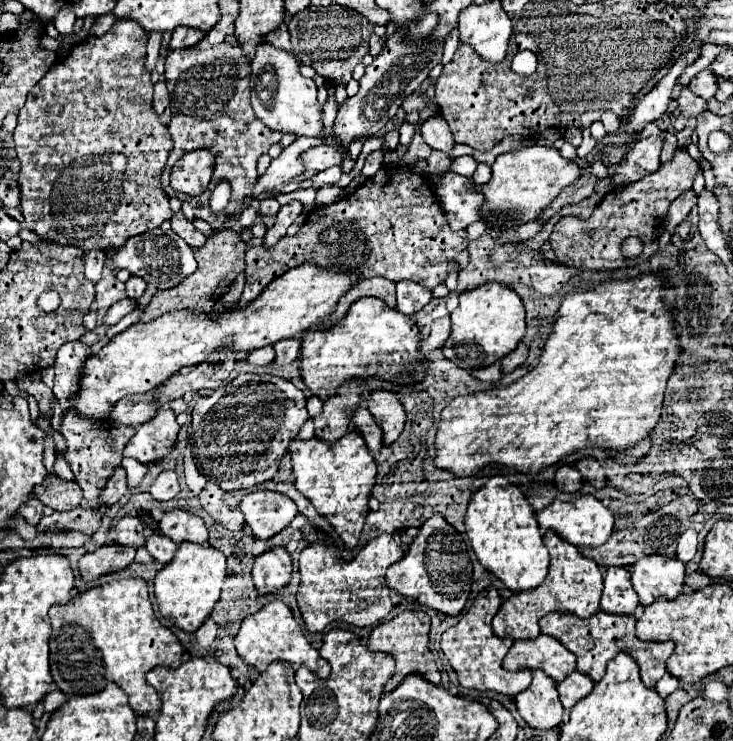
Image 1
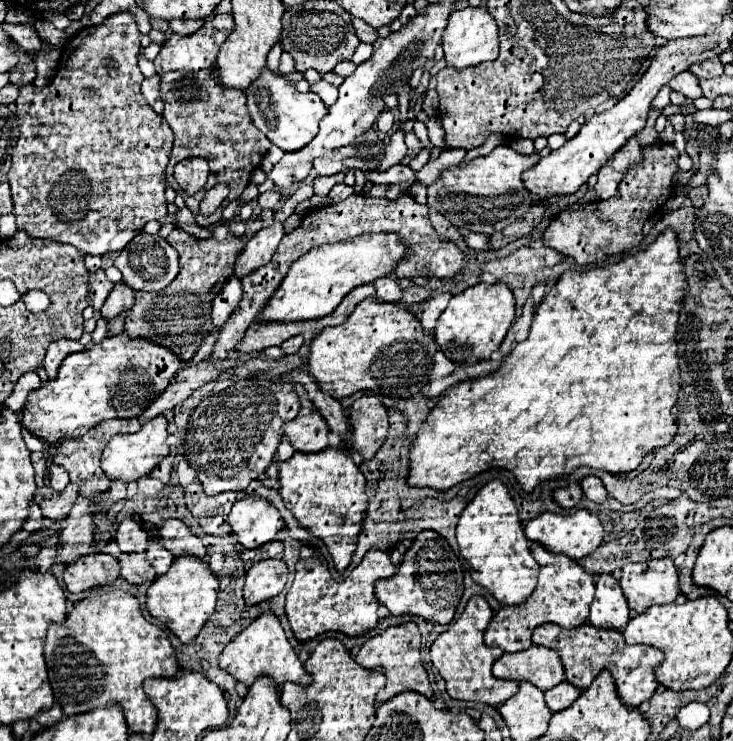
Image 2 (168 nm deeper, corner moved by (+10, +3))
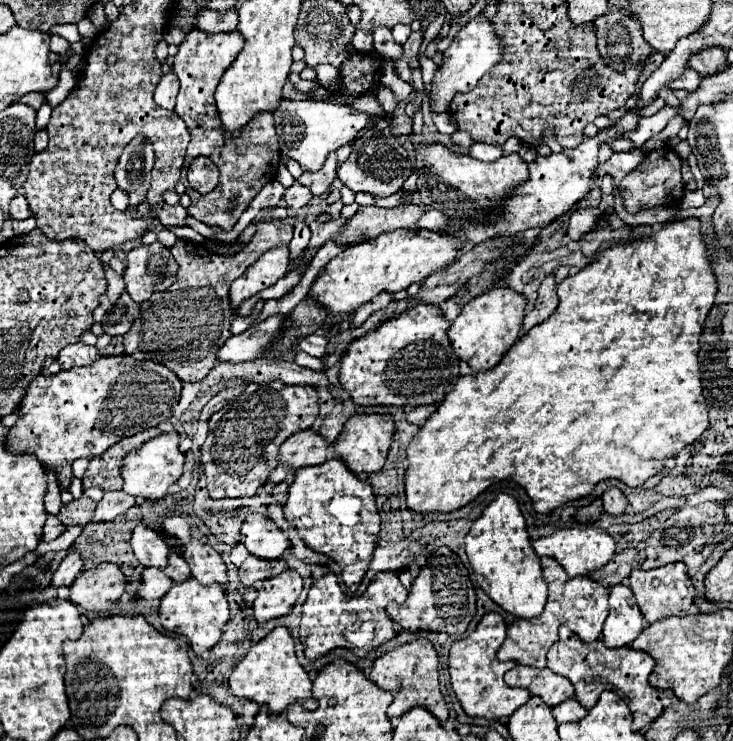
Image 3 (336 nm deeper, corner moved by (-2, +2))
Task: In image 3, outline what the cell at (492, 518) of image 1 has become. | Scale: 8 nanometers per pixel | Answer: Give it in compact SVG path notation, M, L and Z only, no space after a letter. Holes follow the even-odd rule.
M498 494L472 524L466 534L466 554L476 572L478 586L506 612L518 618L540 616L546 604L548 582L542 574L540 558L530 544L524 516L514 496Z

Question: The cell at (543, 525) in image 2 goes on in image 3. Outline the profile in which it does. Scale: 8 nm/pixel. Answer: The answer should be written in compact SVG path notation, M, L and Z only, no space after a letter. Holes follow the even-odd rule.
M580 526L580 528L562 528L558 532L554 532L552 536L544 536L532 542L534 550L538 556L552 556L560 566L564 566L564 570L570 576L582 576L588 574L592 570L602 568L616 552L616 544L614 538L604 532L598 526Z

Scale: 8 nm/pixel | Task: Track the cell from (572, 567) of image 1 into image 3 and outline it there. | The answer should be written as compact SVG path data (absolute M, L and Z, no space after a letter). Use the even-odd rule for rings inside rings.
M542 560L542 570L548 582L548 602L544 606L544 612L530 620L518 618L508 626L508 636L498 650L500 660L516 660L518 664L544 668L544 656L548 648L558 640L558 628L562 624L566 624L584 642L594 642L596 638L600 638L602 624L608 616L608 588L598 584L590 576L570 578L556 560Z

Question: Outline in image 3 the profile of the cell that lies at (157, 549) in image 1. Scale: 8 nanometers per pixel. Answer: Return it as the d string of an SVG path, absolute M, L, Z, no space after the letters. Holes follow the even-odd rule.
M172 552L168 556L168 566L164 568L164 574L168 578L172 578L174 582L184 582L186 578L190 578L190 572L188 572L188 564L184 562L184 558L176 552Z

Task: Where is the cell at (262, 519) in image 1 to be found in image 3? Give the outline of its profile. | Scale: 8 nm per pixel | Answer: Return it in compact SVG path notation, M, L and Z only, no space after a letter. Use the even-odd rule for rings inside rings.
M258 512L248 514L240 534L242 534L242 544L248 548L248 552L264 560L280 558L284 550L290 546L286 532L280 530L274 524L274 520Z

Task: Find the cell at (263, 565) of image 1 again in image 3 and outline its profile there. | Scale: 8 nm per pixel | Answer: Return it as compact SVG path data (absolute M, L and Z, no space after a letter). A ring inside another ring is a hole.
M284 570L282 574L264 580L254 600L254 618L266 622L272 618L286 616L302 592L302 576L296 570Z

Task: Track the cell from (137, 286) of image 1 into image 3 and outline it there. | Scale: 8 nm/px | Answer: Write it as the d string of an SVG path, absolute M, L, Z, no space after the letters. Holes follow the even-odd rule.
M124 292L114 304L112 308L106 312L102 326L104 332L110 336L118 336L118 334L126 334L128 328L132 326L132 322L140 316L140 304L136 304L128 292Z

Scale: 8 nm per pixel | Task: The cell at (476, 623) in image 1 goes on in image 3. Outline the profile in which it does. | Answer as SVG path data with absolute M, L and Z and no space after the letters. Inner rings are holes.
M488 612L482 616L476 630L472 630L464 640L456 640L450 648L450 656L448 656L450 682L452 682L452 688L454 688L458 700L468 716L484 716L484 718L500 720L500 718L510 716L516 708L526 704L530 698L528 690L510 688L502 680L502 676L510 668L516 666L514 660L500 662L496 658L496 652L502 646L504 638L506 638L506 624L504 624L502 616L496 612Z

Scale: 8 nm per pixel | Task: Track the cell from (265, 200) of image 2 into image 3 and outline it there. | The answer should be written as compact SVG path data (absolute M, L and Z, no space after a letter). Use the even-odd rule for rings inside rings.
M294 182L290 188L286 188L284 192L284 200L286 200L286 206L292 208L292 210L298 210L302 206L306 206L312 198L312 192L308 188L304 188L302 184Z

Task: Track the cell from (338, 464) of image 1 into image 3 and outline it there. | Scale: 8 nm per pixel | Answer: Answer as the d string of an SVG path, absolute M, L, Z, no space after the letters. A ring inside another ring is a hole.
M340 458L326 460L320 466L298 468L288 488L284 516L298 528L302 540L312 550L324 552L338 562L344 584L354 592L368 570L380 532L380 514L376 510L372 486L350 472Z

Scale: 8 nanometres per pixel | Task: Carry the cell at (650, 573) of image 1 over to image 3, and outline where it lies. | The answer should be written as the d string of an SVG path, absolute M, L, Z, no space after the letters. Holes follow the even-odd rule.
M684 562L666 564L666 566L660 566L656 570L648 570L648 572L632 570L630 588L634 592L634 598L636 598L638 606L640 606L642 616L650 624L660 620L660 618L666 618L666 616L686 616L690 606L692 606L692 602L694 602L694 596L696 596Z

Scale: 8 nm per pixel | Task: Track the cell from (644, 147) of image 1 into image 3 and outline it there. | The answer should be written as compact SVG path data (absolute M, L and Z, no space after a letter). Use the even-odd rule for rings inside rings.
M632 148L632 150L628 150L628 152L614 152L610 160L600 163L597 166L594 172L594 178L596 178L598 182L601 181L602 176L610 174L612 177L614 176L614 182L616 182L616 188L618 188L620 180L622 180L626 174L630 174L634 168L638 168L638 166L642 164L644 156L646 156L646 154L644 154L642 148Z

